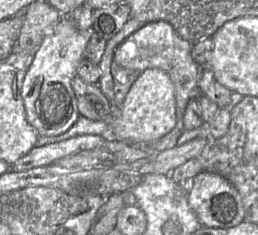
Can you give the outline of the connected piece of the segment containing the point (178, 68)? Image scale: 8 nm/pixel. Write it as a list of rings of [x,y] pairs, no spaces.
[[[156,21],[144,24],[142,28],[127,37],[115,50],[113,61],[122,68],[143,72],[149,68],[159,68],[170,77],[175,88],[176,124],[175,127],[161,139],[149,144],[134,144],[146,146],[155,152],[172,149],[183,134],[184,112],[188,102],[200,96],[198,87],[203,67],[198,65],[191,55],[192,43],[182,39],[172,25],[166,21]]]

